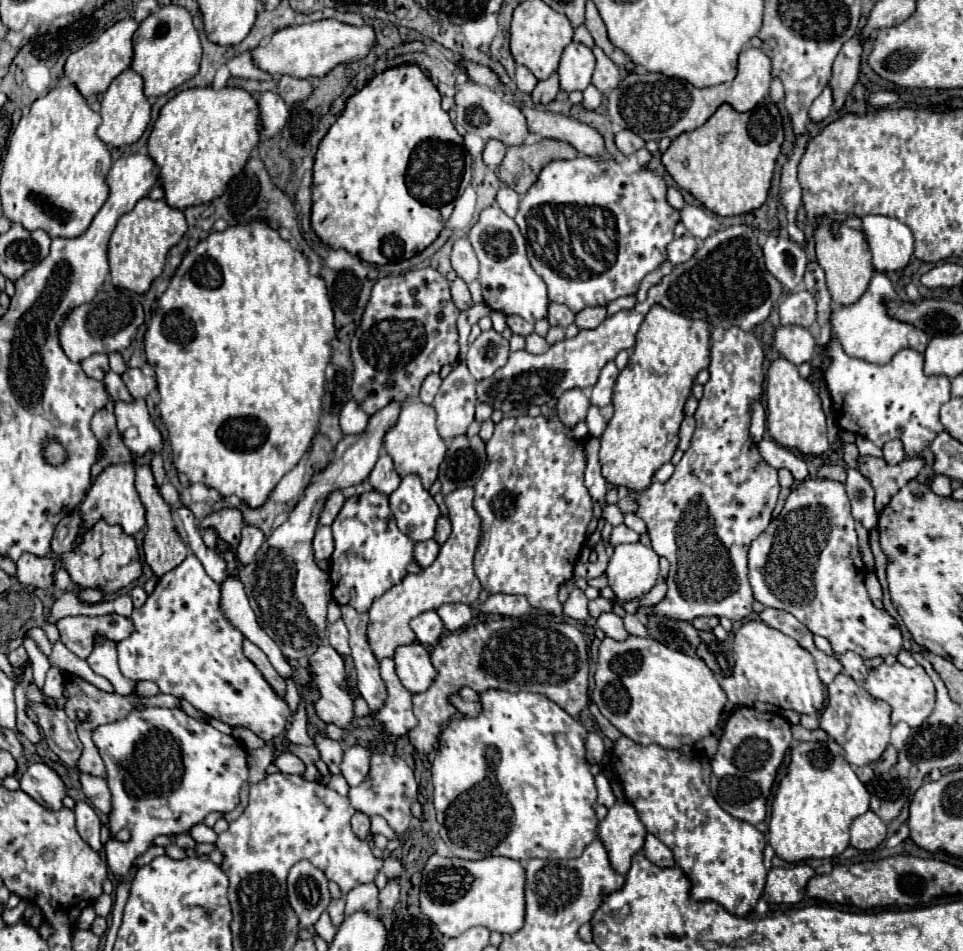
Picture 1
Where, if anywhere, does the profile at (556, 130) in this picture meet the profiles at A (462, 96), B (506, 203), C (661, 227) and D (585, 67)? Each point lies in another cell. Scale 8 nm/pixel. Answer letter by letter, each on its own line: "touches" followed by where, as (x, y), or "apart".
A: touches (525, 119)
B: apart
C: touches (592, 156)
D: apart

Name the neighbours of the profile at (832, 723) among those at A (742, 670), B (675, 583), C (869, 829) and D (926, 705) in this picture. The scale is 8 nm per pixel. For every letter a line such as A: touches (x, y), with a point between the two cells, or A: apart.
A: touches (824, 701)
B: apart
C: apart
D: touches (882, 701)

